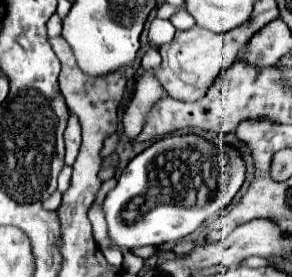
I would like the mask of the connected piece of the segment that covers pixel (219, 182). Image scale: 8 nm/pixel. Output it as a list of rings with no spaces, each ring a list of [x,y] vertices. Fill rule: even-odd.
[[[172,135],[160,139],[128,163],[118,179],[116,189],[106,195],[104,217],[108,221],[108,233],[118,245],[130,249],[176,243],[194,233],[210,217],[216,217],[232,201],[232,197],[244,183],[244,173],[244,161],[234,147],[230,147],[226,153],[220,153],[220,149],[212,141],[196,135]]]

